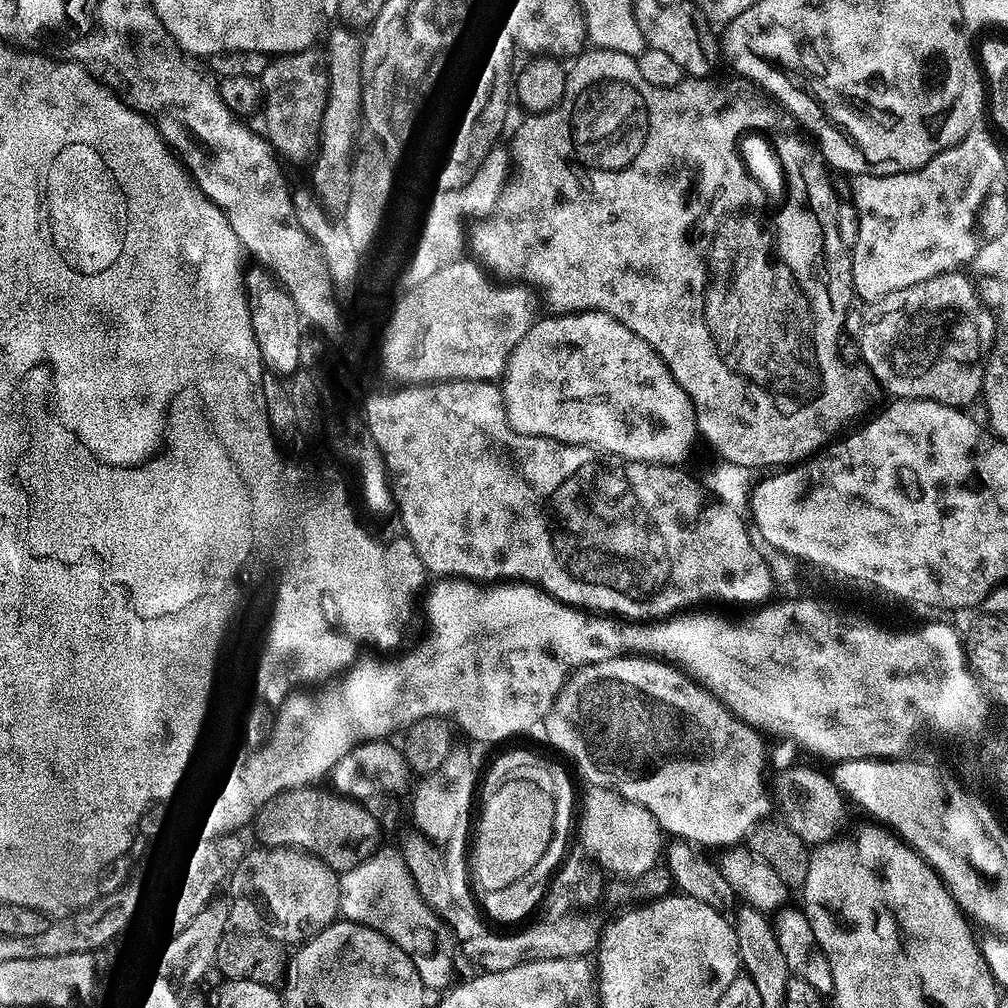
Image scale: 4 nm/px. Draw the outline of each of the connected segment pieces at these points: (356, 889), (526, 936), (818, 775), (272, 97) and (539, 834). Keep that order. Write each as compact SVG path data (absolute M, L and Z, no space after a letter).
M377 854L340 876L340 916L378 930L409 956L419 958L417 968L426 988L444 990L453 983L452 940L444 929L445 921L420 896L416 881L399 855Z
M571 912L559 919L543 919L532 926L519 929L516 934L494 934L484 930L472 935L464 944L464 954L474 960L485 973L510 970L518 964L544 959L587 957L599 947L600 930L586 916Z
M796 764L793 768L784 768L777 774L774 804L775 807L776 804L780 807L781 814L779 813L779 815L782 817L783 823L788 824L790 830L794 830L794 834L798 834L798 838L802 838L802 842L815 846L825 844L827 840L833 839L837 835L836 830L844 820L846 797L827 771L819 772L816 768L807 768L804 764Z
M311 46L303 48L301 52L285 52L283 56L269 59L264 68L262 132L268 143L285 161L307 161L318 147L324 104L328 101L328 74L321 70L322 56L316 50Z
M512 781L495 789L492 796L484 804L480 812L480 825L476 828L476 845L472 848L472 876L481 884L484 892L502 890L502 886L510 886L510 882L518 882L546 854L550 846L555 822L555 802L553 797L531 785L530 782Z

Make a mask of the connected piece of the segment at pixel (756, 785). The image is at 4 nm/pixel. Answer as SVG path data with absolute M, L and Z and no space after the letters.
M615 656L602 662L584 664L576 669L568 681L562 686L562 690L556 696L548 717L544 719L542 731L548 735L548 740L564 756L569 756L576 763L576 768L585 776L588 784L606 786L630 798L632 802L638 802L638 806L646 806L650 814L658 822L658 826L664 829L669 837L679 838L698 846L710 844L712 846L736 846L741 843L751 832L755 824L769 815L770 796L764 793L764 740L765 737L749 724L737 718L731 710L721 704L711 692L700 687L687 672L655 658L646 656Z

